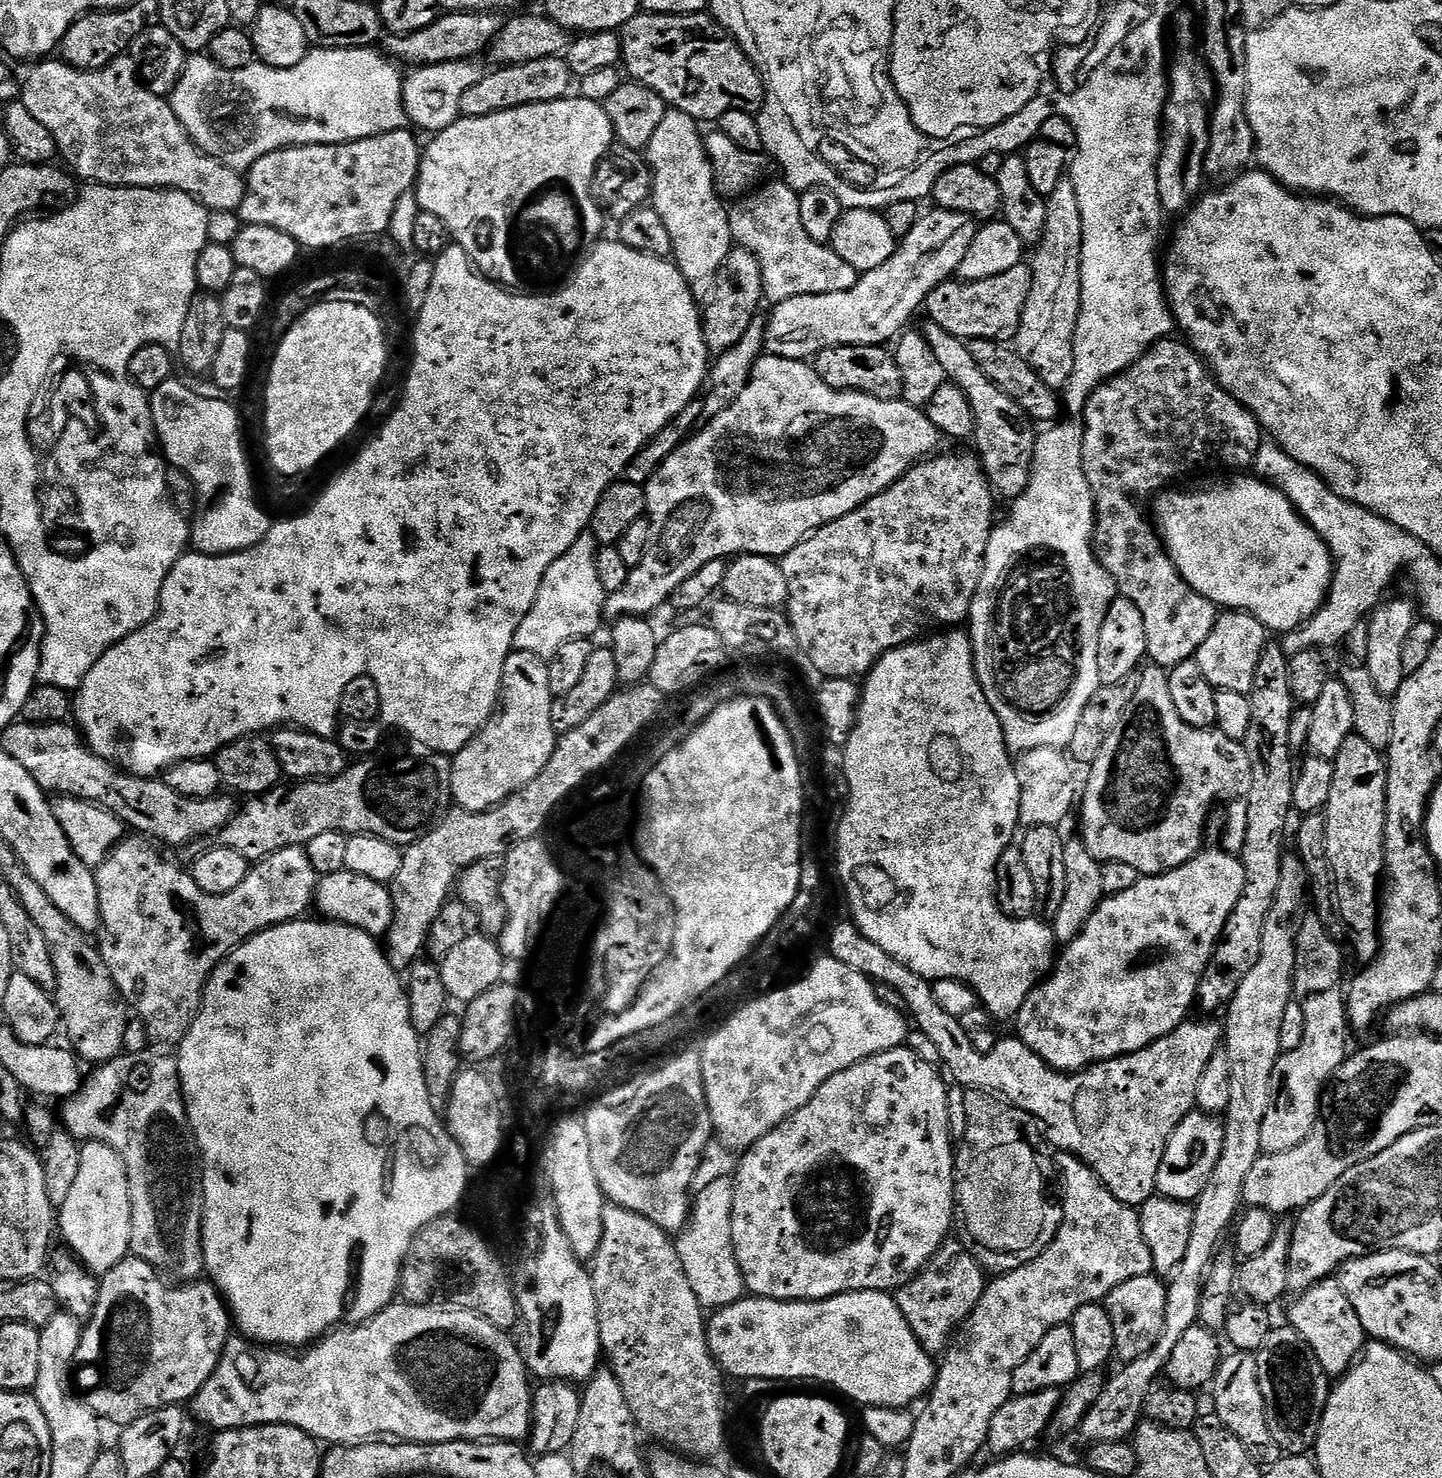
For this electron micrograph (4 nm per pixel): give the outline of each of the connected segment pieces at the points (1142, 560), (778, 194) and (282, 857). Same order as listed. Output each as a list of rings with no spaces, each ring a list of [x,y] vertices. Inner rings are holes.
[[[1169,338],[1159,340],[1153,348],[1149,348],[1148,353],[1140,360],[1136,360],[1125,372],[1119,376],[1114,376],[1110,380],[1104,381],[1099,388],[1092,391],[1092,397],[1086,402],[1084,407],[1084,441],[1082,442],[1082,466],[1086,474],[1086,482],[1092,491],[1092,501],[1096,507],[1096,531],[1092,533],[1092,549],[1096,555],[1096,561],[1104,567],[1106,574],[1116,583],[1116,591],[1119,595],[1130,598],[1134,606],[1138,606],[1138,611],[1146,621],[1146,650],[1147,659],[1155,667],[1170,670],[1182,662],[1193,659],[1197,650],[1210,638],[1210,630],[1214,630],[1214,622],[1218,615],[1218,606],[1210,602],[1194,586],[1190,586],[1182,578],[1182,574],[1174,566],[1174,562],[1168,556],[1168,551],[1164,548],[1164,542],[1160,539],[1160,533],[1154,527],[1153,521],[1144,513],[1144,499],[1155,497],[1161,490],[1167,489],[1171,480],[1179,478],[1183,472],[1188,472],[1191,468],[1228,468],[1224,470],[1248,470],[1256,463],[1256,455],[1262,443],[1262,429],[1256,420],[1256,415],[1246,406],[1239,404],[1230,393],[1220,384],[1215,375],[1210,371],[1209,365],[1197,354],[1196,349],[1189,346],[1183,339]]]
[[[783,182],[765,183],[741,196],[728,208],[730,234],[735,247],[750,250],[762,268],[764,300],[775,306],[786,298],[802,294],[838,294],[850,290],[858,278],[850,262],[842,262],[828,244],[819,244],[806,234],[802,226],[802,213],[798,210],[800,193]]]
[[[128,834],[95,869],[100,907],[98,947],[121,1001],[136,1011],[133,1013],[146,1026],[149,1041],[156,1046],[176,1046],[190,1030],[213,970],[254,933],[301,919],[307,913],[304,911],[313,907],[318,877],[303,847],[287,848],[255,861],[246,878],[230,894],[206,894],[194,882],[191,871],[183,872],[159,850],[151,839]]]

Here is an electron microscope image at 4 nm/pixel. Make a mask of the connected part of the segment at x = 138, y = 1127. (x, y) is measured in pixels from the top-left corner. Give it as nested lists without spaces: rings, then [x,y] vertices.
[[[167,1051],[121,1054],[107,1064],[99,1065],[93,1071],[96,1073],[81,1083],[75,1096],[63,1101],[62,1124],[77,1140],[97,1140],[110,1146],[122,1158],[132,1207],[131,1255],[145,1260],[169,1281],[196,1282],[205,1275],[204,1247],[200,1241],[204,1221],[204,1186],[198,1167],[196,1141],[188,1124],[188,1107],[184,1105],[184,1092],[180,1089],[180,1065],[175,1055],[167,1056],[164,1052]]]

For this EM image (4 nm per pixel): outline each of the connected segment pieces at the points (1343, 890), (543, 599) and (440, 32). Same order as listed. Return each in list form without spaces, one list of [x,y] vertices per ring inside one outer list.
[[[1358,735],[1348,736],[1332,760],[1334,786],[1322,815],[1326,822],[1328,870],[1334,881],[1334,908],[1348,927],[1352,948],[1367,966],[1380,955],[1380,897],[1384,875],[1384,827],[1388,770],[1383,755]]]
[[[591,531],[584,532],[578,538],[578,542],[574,542],[574,546],[570,546],[570,550],[566,550],[566,554],[562,554],[562,558],[558,558],[558,562],[554,562],[550,570],[546,570],[546,578],[542,578],[542,586],[538,586],[538,598],[534,598],[534,606],[530,606],[530,614],[522,618],[522,626],[518,626],[514,634],[512,646],[515,651],[534,654],[547,662],[554,654],[558,654],[558,646],[562,646],[562,642],[595,637],[595,632],[600,628],[600,620],[605,619],[606,595],[602,590],[602,582],[598,582],[598,573],[594,567],[597,547]]]
[[[449,12],[441,14],[426,30],[401,36],[385,35],[382,40],[383,55],[401,65],[412,64],[416,68],[434,66],[442,62],[458,62],[479,57],[479,52],[489,47],[500,29],[502,20],[494,12]]]

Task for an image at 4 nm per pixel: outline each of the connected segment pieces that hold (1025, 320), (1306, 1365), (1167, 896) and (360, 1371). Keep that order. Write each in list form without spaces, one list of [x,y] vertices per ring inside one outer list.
[[[1068,178],[1058,182],[1054,194],[1046,199],[1046,230],[1035,245],[1036,257],[1030,260],[1032,289],[1022,310],[1014,347],[1046,386],[1060,390],[1074,370],[1074,330],[1080,313],[1082,210],[1078,210],[1078,194],[1074,194]]]
[[[1291,1326],[1273,1327],[1259,1352],[1255,1353],[1258,1362],[1258,1382],[1262,1386],[1262,1398],[1266,1402],[1266,1426],[1270,1426],[1270,1434],[1274,1442],[1278,1442],[1281,1453],[1290,1456],[1302,1456],[1311,1453],[1316,1446],[1318,1430],[1322,1422],[1322,1414],[1326,1410],[1326,1402],[1330,1391],[1330,1377],[1322,1370],[1322,1362],[1318,1362],[1318,1354],[1310,1350],[1310,1342],[1298,1334]]]
[[[1201,854],[1195,856],[1190,862],[1169,872],[1164,872],[1160,876],[1141,878],[1133,888],[1122,894],[1105,896],[1081,932],[1069,944],[1063,945],[1062,951],[1055,961],[1054,970],[1048,973],[1043,982],[1036,985],[1036,989],[1028,995],[1026,1002],[1018,1010],[1018,1014],[1014,1017],[1015,1035],[1018,1039],[1057,1072],[1080,1072],[1103,1060],[1113,1060],[1119,1056],[1142,1050],[1153,1044],[1158,1038],[1170,1034],[1179,1024],[1183,1024],[1185,1020],[1189,1019],[1191,1012],[1188,1011],[1194,1008],[1197,1003],[1196,991],[1200,985],[1202,974],[1206,970],[1212,951],[1216,949],[1216,944],[1220,941],[1220,935],[1224,933],[1224,927],[1234,906],[1238,906],[1238,898],[1244,889],[1244,868],[1240,865],[1239,859],[1232,854],[1223,855]]]
[[[393,1302],[383,1308],[377,1316],[363,1322],[353,1323],[352,1328],[337,1327],[320,1337],[311,1346],[305,1347],[301,1356],[295,1356],[295,1351],[285,1350],[280,1346],[265,1346],[239,1335],[229,1335],[226,1346],[220,1355],[214,1374],[198,1390],[198,1394],[190,1401],[190,1412],[197,1416],[211,1430],[228,1432],[232,1428],[257,1428],[267,1424],[285,1424],[294,1426],[306,1434],[310,1434],[317,1442],[325,1445],[354,1445],[375,1441],[377,1438],[391,1438],[393,1441],[408,1441],[411,1444],[441,1444],[455,1440],[506,1440],[520,1442],[532,1431],[532,1393],[533,1385],[528,1385],[530,1373],[525,1357],[516,1349],[509,1333],[503,1328],[494,1326],[477,1312],[468,1312],[464,1308],[437,1306],[435,1304],[410,1304]]]

